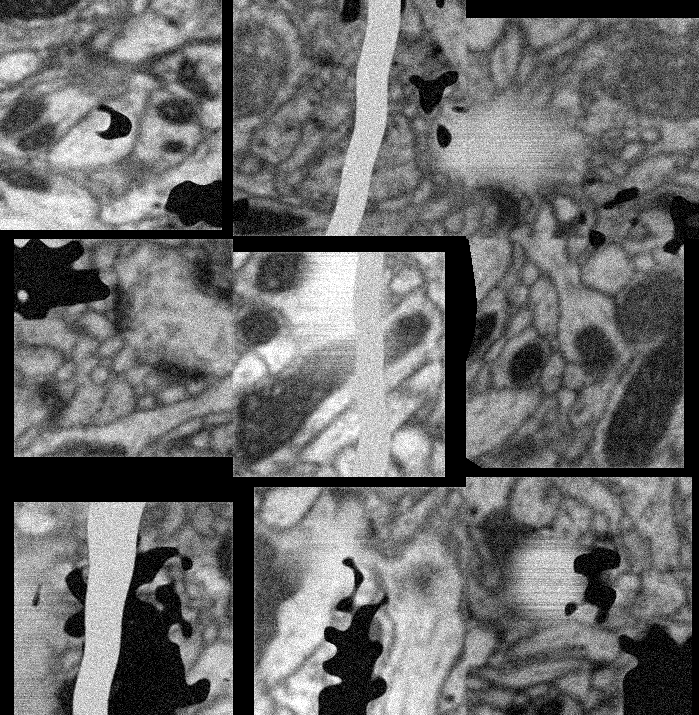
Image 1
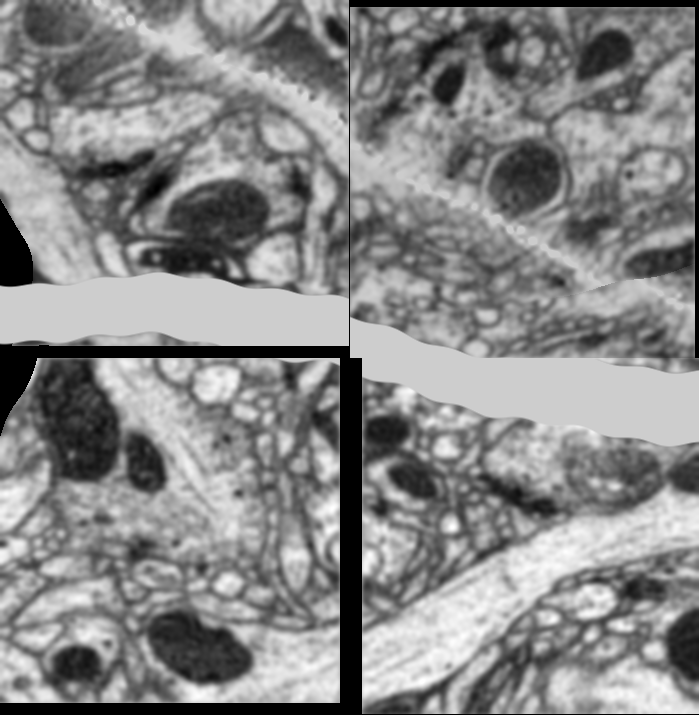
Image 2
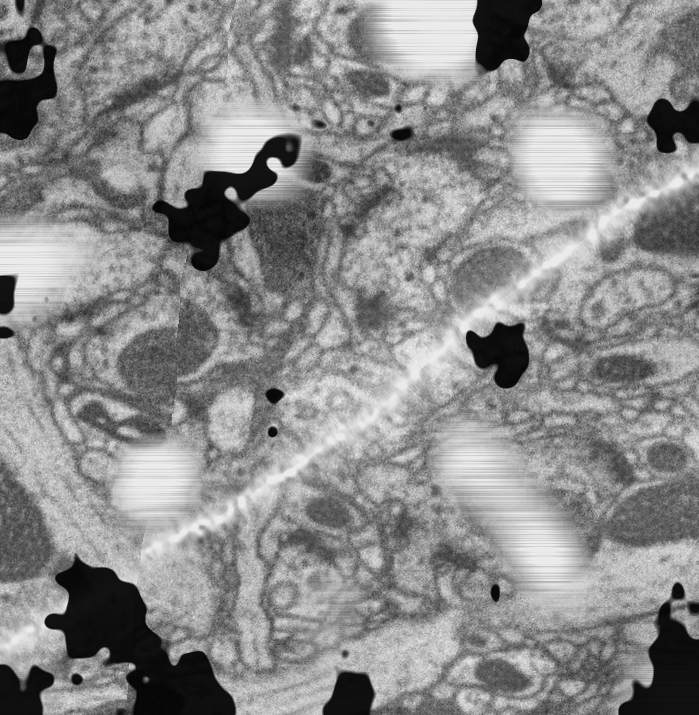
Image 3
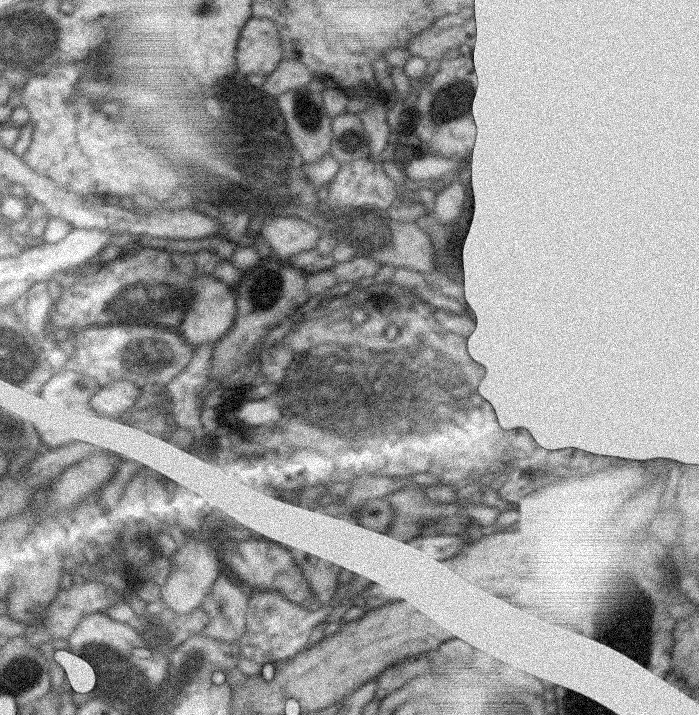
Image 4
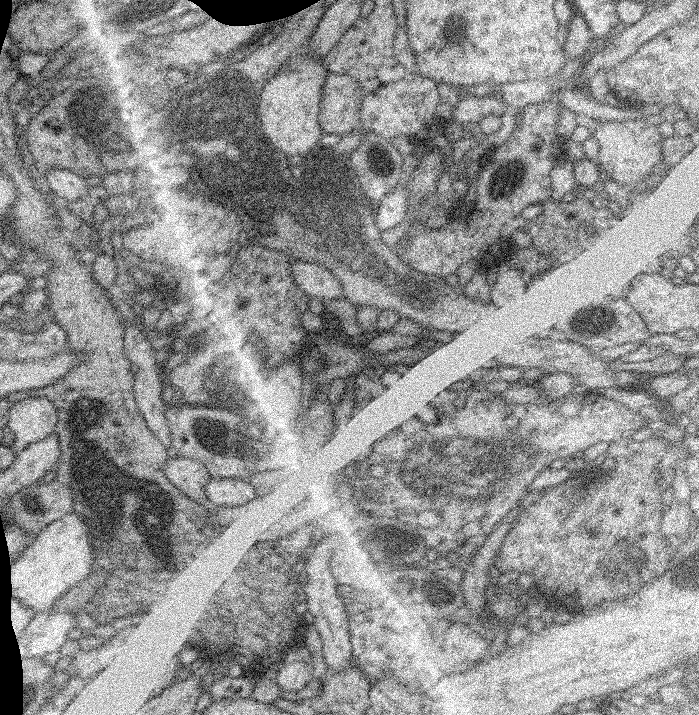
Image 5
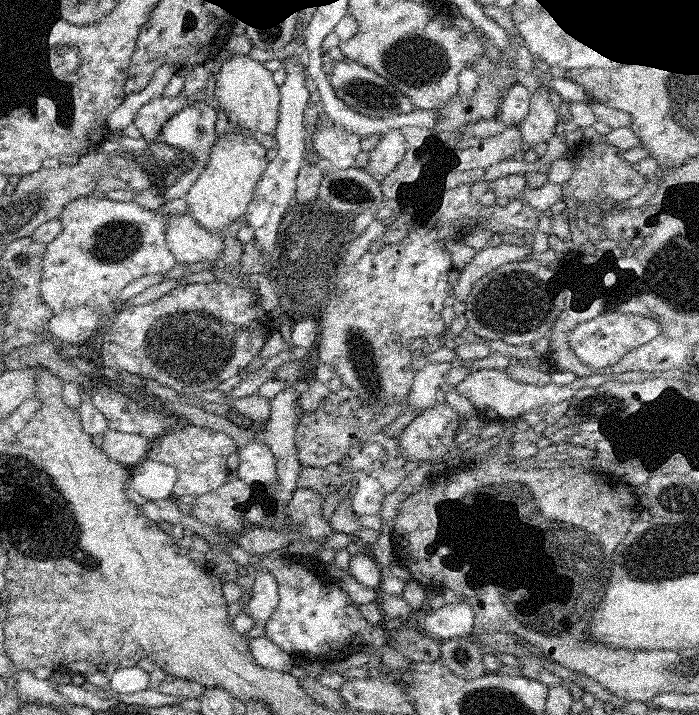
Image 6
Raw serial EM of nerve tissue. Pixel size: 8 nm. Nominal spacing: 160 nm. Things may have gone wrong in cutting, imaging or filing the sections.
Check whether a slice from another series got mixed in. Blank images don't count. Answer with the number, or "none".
none

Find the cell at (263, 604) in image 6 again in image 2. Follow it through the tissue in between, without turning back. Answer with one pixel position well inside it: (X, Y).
(326, 461)

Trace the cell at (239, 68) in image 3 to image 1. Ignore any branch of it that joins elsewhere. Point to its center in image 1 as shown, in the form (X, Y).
(535, 499)

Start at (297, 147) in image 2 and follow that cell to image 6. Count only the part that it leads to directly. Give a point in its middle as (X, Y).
(188, 243)

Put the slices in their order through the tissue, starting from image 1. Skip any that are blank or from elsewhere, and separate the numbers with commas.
1, 4, 5, 2, 3, 6

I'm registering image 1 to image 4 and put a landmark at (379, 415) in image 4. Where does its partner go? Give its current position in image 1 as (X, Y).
(683, 92)

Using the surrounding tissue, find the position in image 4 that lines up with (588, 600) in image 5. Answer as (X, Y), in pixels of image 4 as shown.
(550, 472)

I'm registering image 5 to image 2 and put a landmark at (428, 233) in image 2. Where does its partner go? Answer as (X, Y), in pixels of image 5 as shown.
(442, 335)

